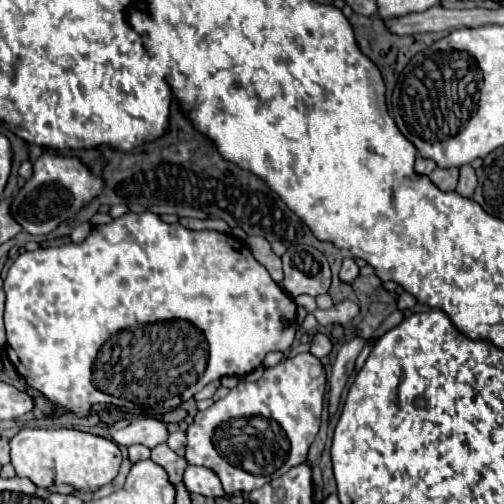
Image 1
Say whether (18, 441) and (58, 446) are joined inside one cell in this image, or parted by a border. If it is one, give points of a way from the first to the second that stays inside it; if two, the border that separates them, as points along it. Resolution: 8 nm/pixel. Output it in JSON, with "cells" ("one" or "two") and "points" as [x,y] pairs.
{"cells":"one","points":[[37,435]]}

